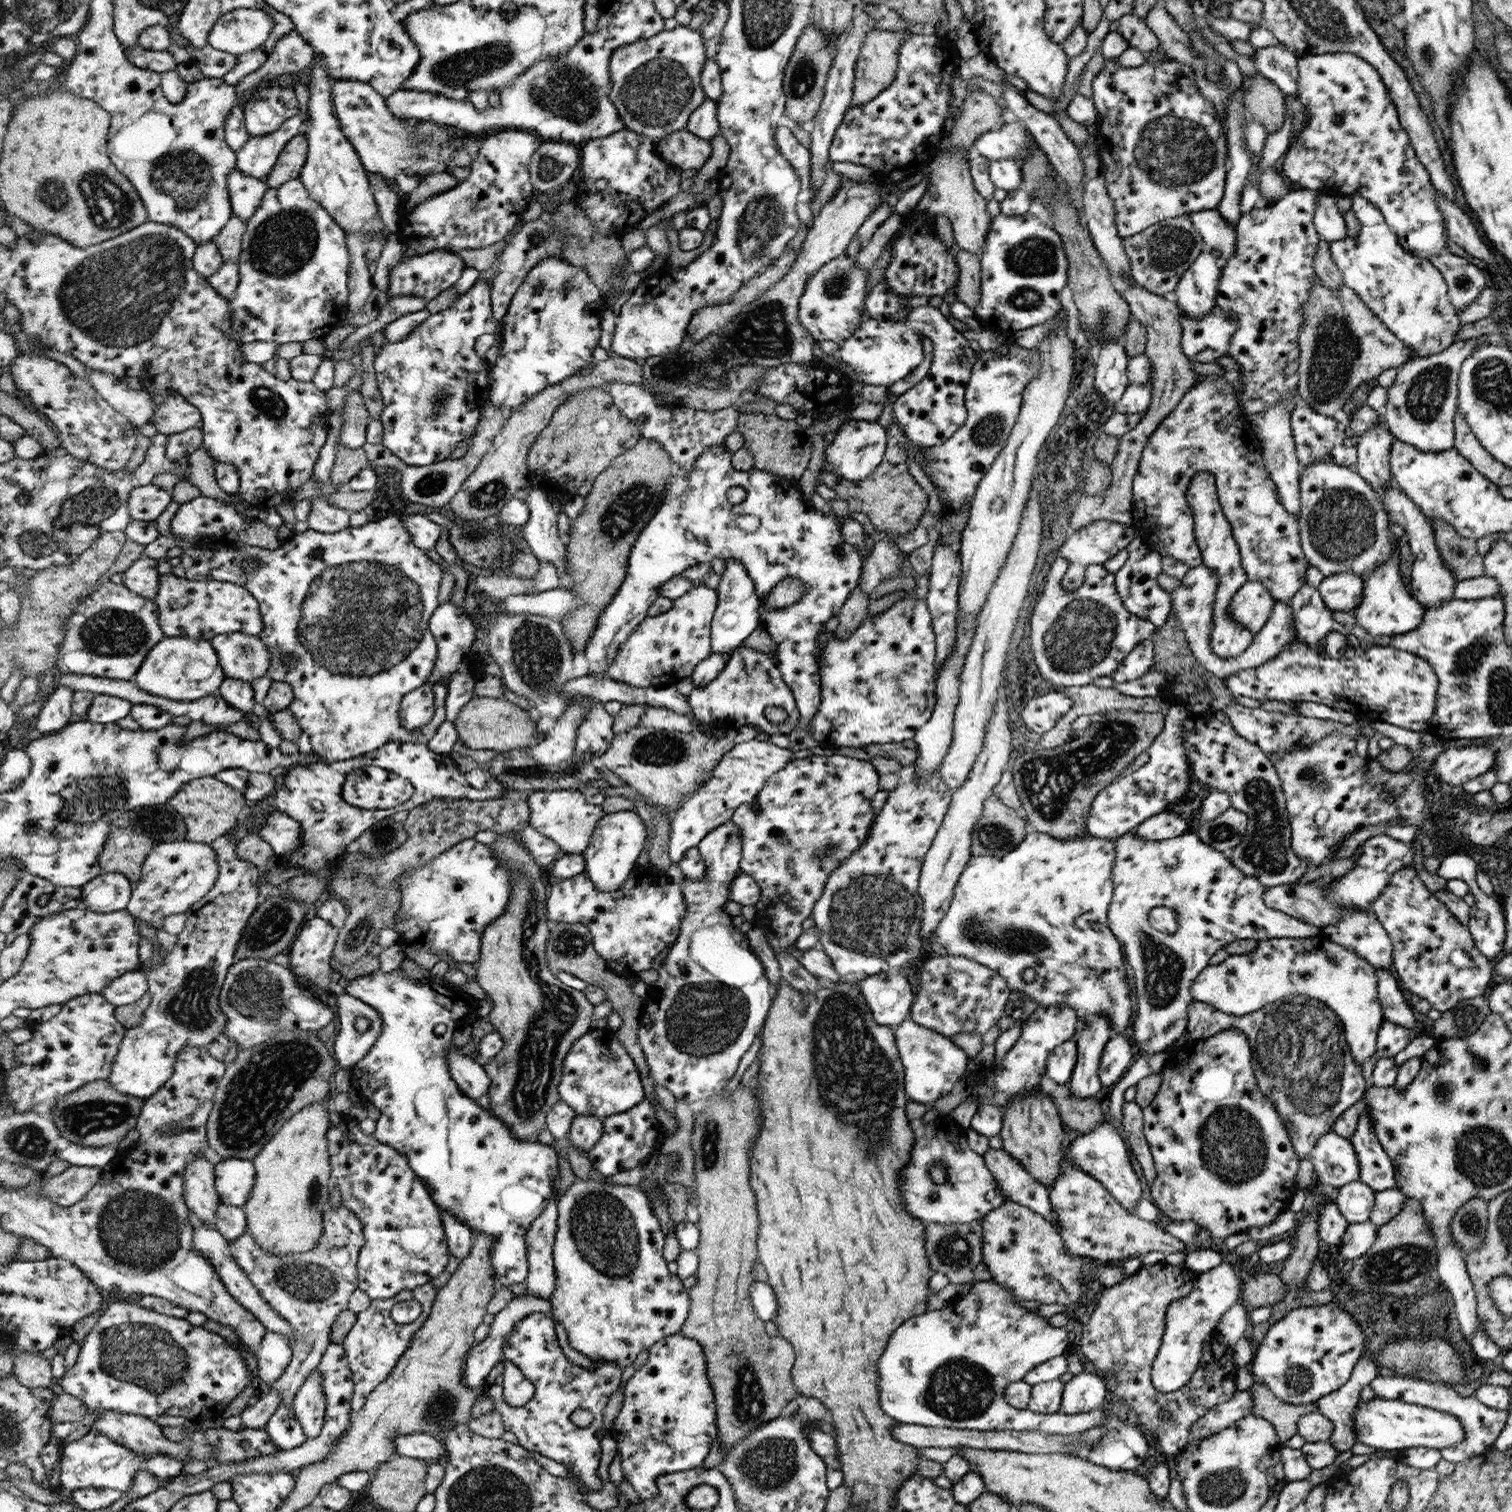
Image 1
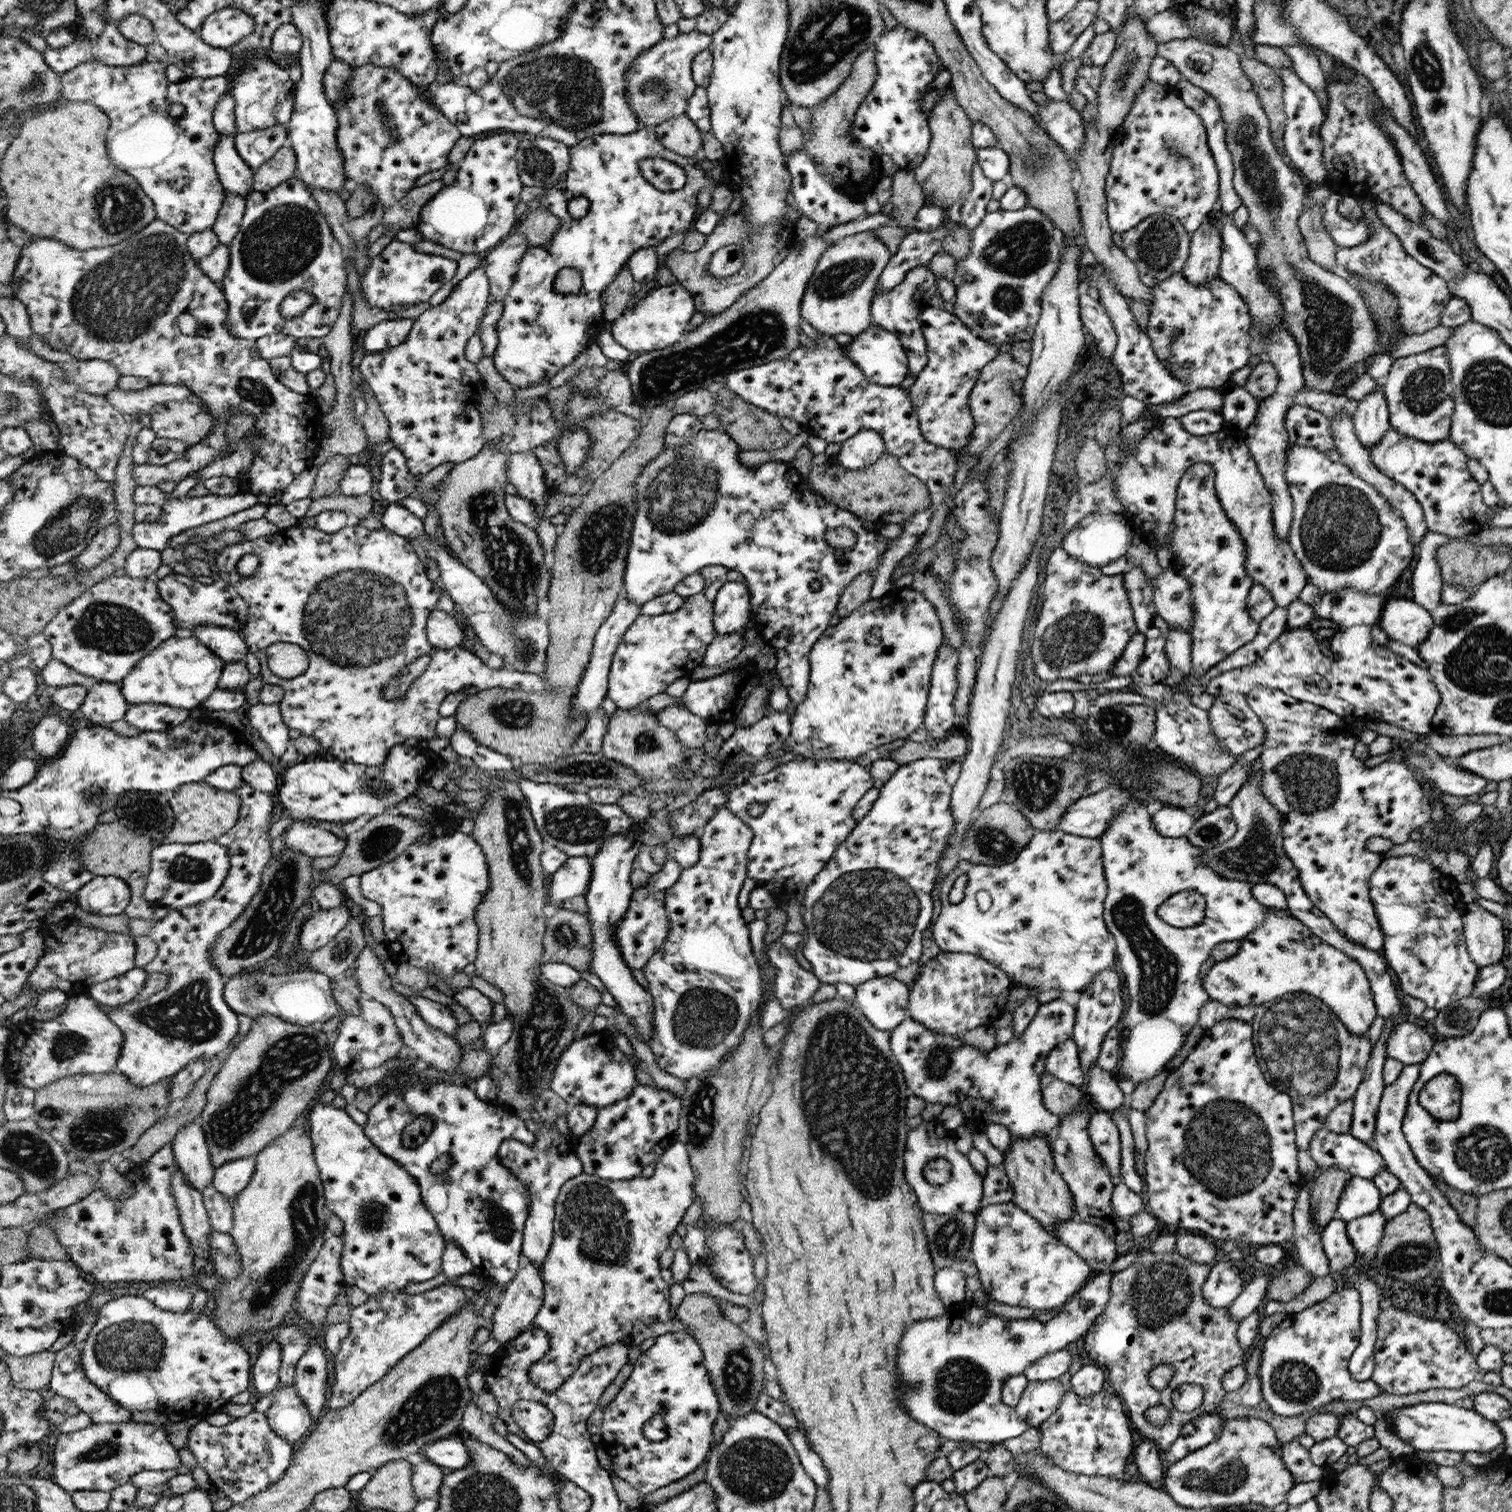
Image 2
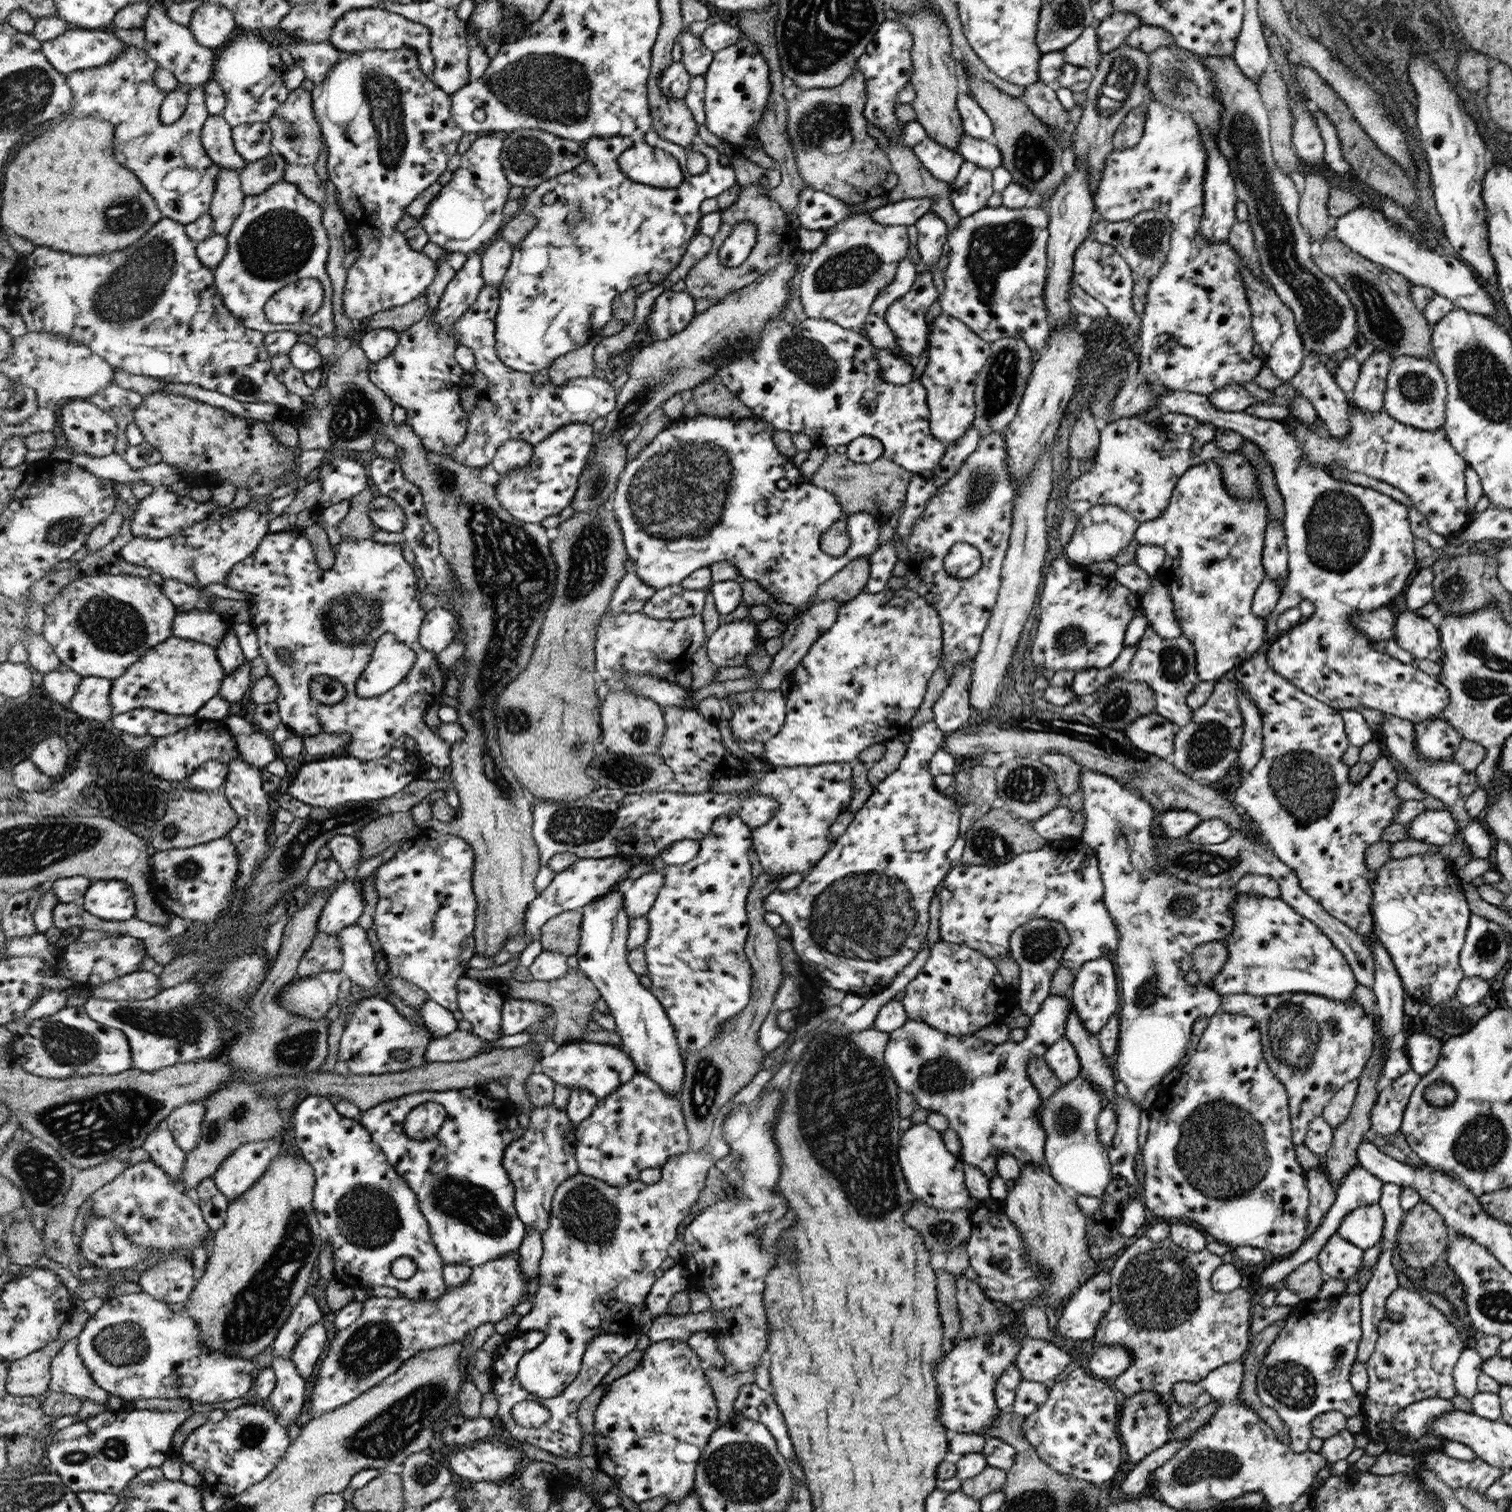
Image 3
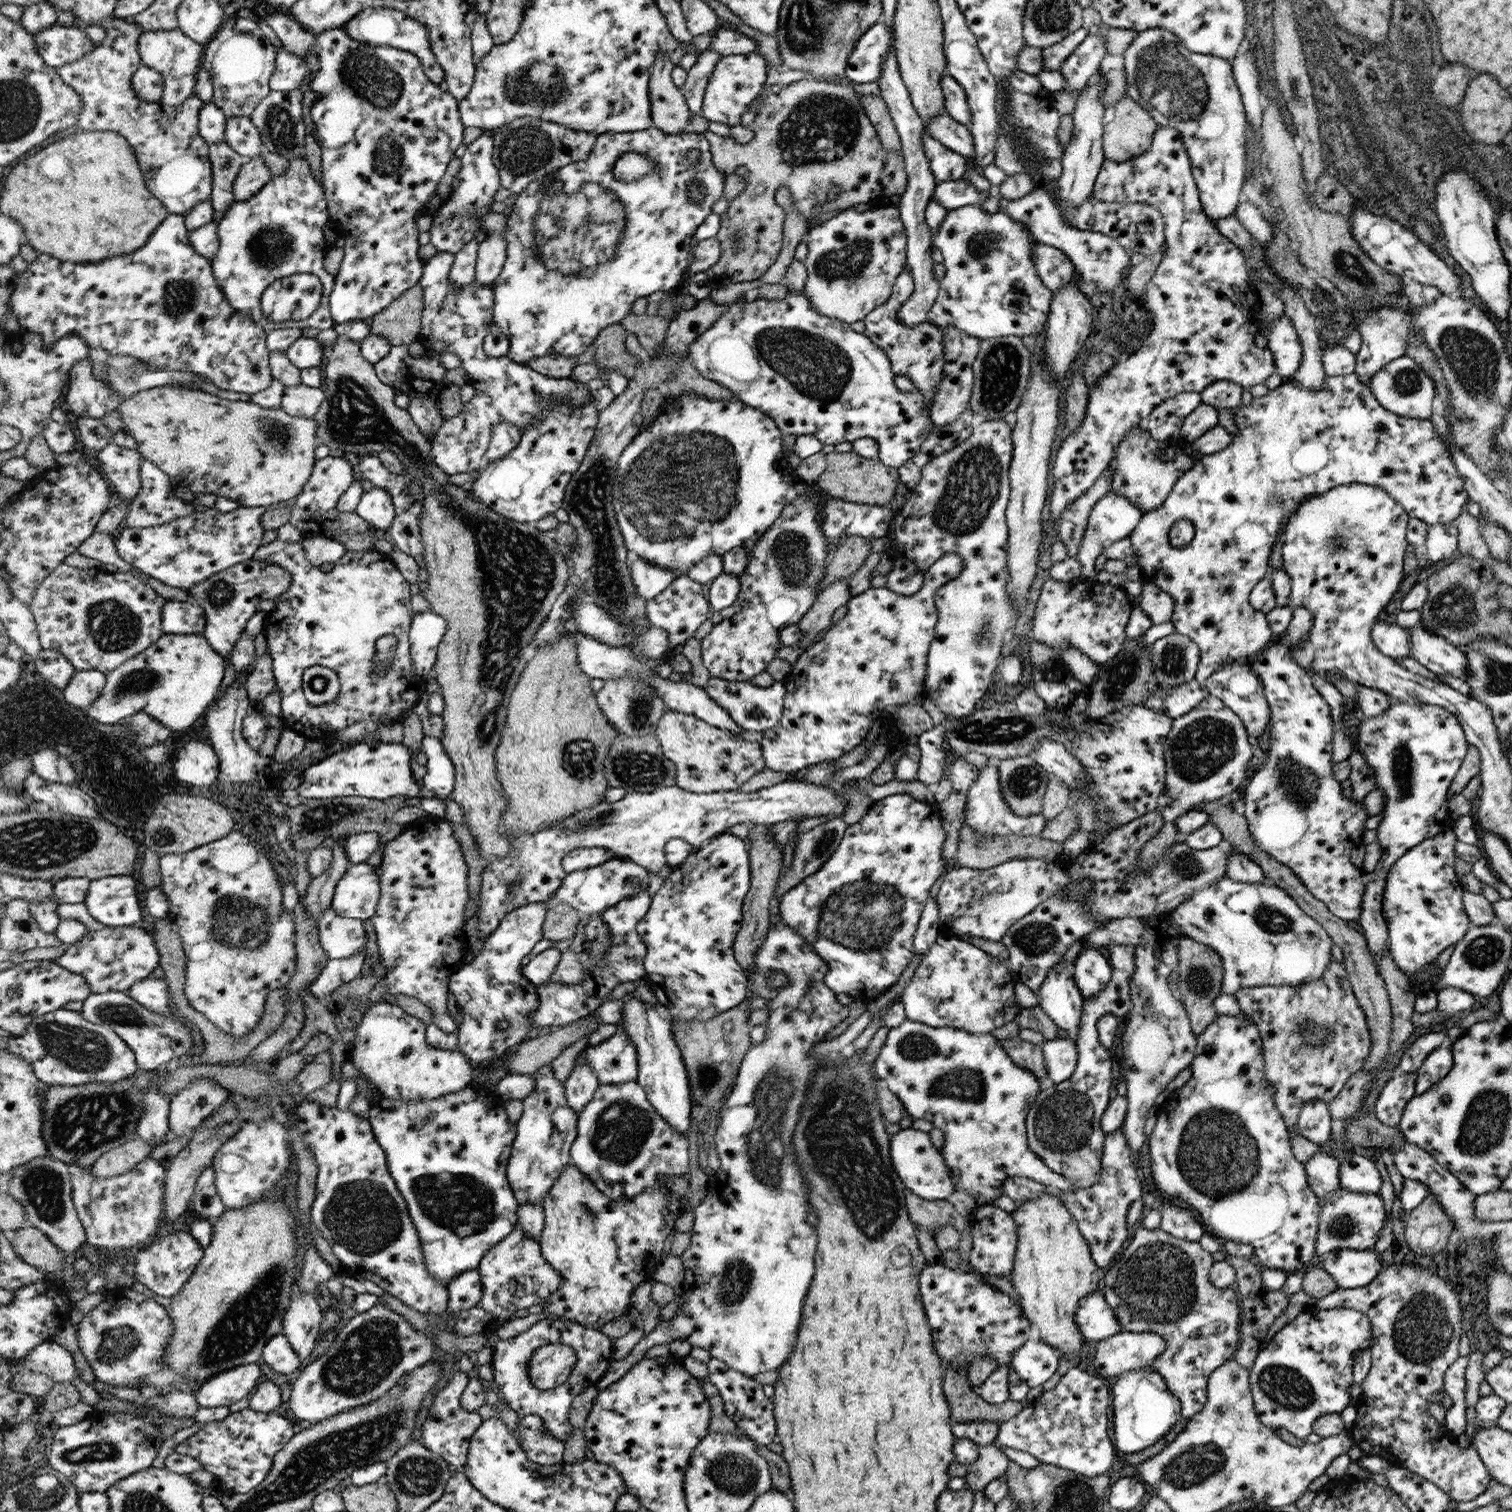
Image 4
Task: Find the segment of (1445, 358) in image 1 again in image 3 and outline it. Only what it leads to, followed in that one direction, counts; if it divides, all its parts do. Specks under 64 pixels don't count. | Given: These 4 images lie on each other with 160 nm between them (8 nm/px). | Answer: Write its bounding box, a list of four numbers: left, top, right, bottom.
[1383,355,1446,430]

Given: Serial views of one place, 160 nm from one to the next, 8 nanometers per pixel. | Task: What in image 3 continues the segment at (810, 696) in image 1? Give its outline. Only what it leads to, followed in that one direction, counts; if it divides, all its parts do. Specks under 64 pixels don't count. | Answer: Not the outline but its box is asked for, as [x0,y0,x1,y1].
[612,413,883,607]

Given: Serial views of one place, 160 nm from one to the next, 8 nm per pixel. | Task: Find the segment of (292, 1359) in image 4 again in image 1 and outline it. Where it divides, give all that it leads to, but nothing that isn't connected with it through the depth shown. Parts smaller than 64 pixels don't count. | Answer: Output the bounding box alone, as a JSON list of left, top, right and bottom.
[264,1404,308,1451]

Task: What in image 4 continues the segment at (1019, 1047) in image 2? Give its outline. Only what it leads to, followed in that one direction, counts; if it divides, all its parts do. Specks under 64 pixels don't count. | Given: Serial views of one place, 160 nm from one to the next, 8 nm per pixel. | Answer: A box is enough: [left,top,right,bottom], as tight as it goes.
[875,1019,1073,1207]

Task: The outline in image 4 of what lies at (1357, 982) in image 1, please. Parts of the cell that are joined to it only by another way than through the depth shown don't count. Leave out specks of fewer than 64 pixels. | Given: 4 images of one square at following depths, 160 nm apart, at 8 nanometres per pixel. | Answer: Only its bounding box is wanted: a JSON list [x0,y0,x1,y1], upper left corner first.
[1168,874,1333,995]

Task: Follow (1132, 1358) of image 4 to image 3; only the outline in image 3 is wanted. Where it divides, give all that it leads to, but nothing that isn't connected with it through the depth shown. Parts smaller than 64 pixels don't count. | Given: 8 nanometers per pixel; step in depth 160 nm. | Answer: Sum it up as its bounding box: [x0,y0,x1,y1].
[1088,1346,1132,1381]

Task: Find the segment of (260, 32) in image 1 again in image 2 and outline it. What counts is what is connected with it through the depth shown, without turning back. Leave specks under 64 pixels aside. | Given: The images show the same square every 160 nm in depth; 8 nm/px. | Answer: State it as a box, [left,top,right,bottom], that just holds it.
[200,7,256,49]

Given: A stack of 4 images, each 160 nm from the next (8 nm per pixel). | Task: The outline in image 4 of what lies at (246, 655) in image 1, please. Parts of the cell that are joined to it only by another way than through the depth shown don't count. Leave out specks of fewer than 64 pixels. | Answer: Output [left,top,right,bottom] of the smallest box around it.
[164,601,206,634]

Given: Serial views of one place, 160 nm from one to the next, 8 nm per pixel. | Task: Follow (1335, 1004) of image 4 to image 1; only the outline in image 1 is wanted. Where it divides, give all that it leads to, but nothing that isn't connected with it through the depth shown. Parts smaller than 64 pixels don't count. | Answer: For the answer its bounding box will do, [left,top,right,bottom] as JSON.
[1185,996,1367,1160]

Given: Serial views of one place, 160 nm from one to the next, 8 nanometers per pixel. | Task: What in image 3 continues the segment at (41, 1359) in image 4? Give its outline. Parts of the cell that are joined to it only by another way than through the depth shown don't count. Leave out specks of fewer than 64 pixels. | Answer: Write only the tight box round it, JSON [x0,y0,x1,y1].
[50,1337,110,1405]

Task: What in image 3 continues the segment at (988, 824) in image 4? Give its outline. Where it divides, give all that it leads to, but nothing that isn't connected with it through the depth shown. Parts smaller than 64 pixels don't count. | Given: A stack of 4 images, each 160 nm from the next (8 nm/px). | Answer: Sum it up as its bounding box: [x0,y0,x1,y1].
[1031,804,1085,842]

